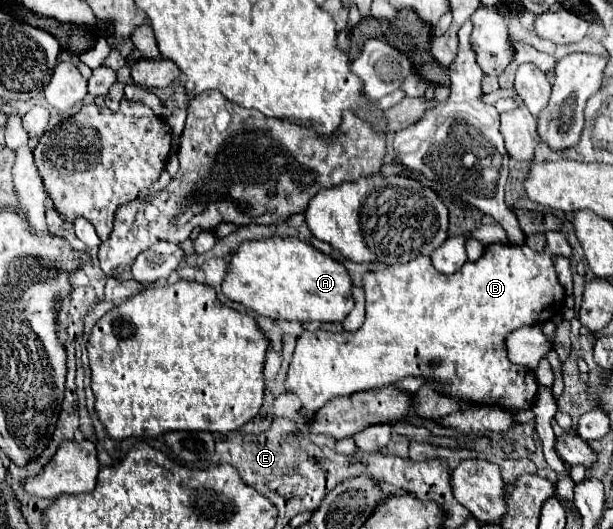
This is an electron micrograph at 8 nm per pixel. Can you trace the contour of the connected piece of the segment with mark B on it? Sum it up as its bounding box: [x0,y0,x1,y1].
[285,231,571,427]

